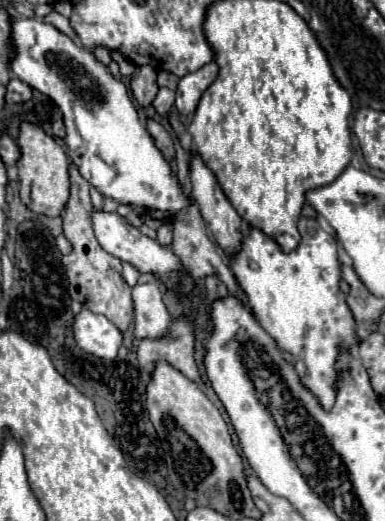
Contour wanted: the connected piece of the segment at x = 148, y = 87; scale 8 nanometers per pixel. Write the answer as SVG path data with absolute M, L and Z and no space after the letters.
M137 66L133 76L131 76L131 92L133 98L141 106L149 106L153 98L157 96L157 70L151 66Z

